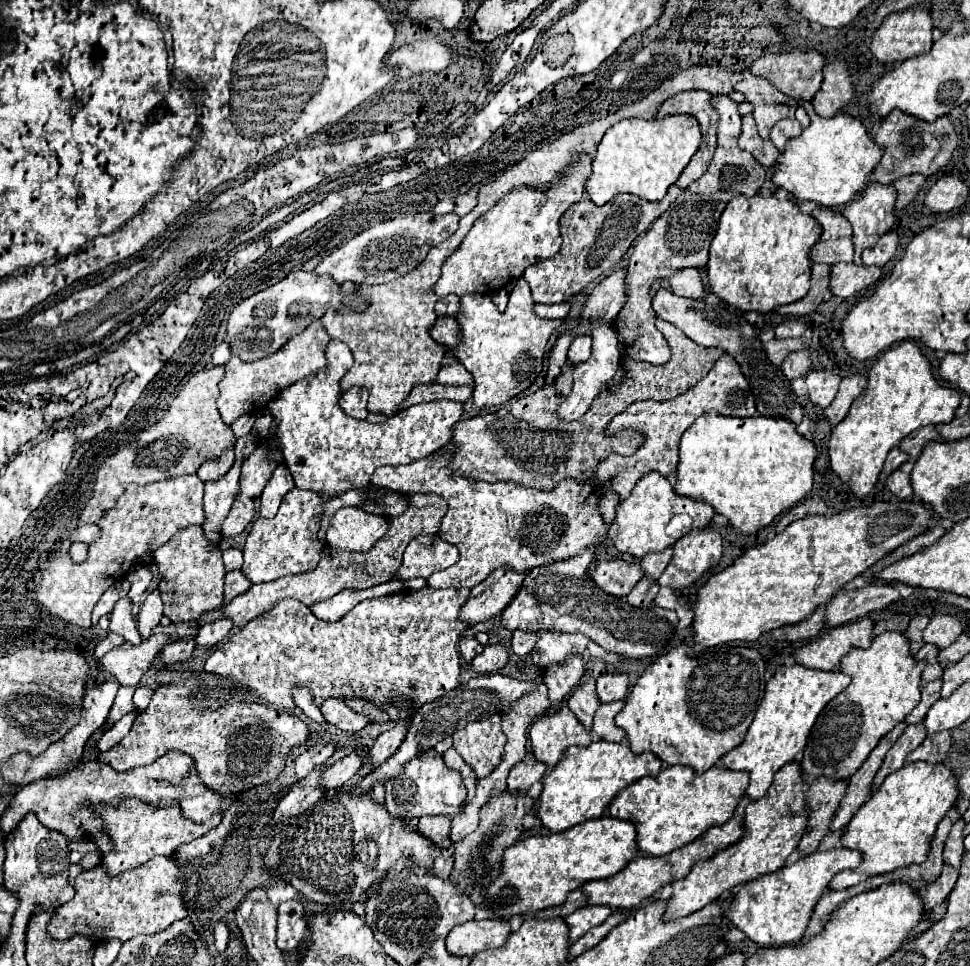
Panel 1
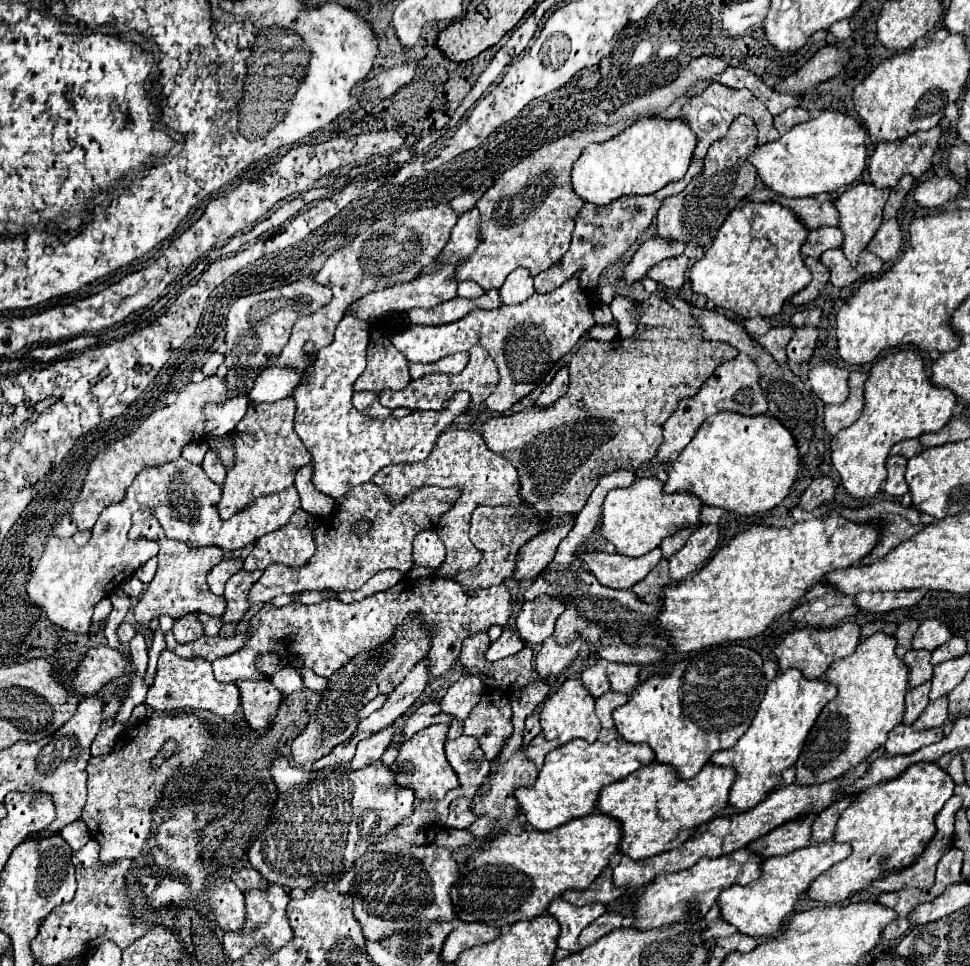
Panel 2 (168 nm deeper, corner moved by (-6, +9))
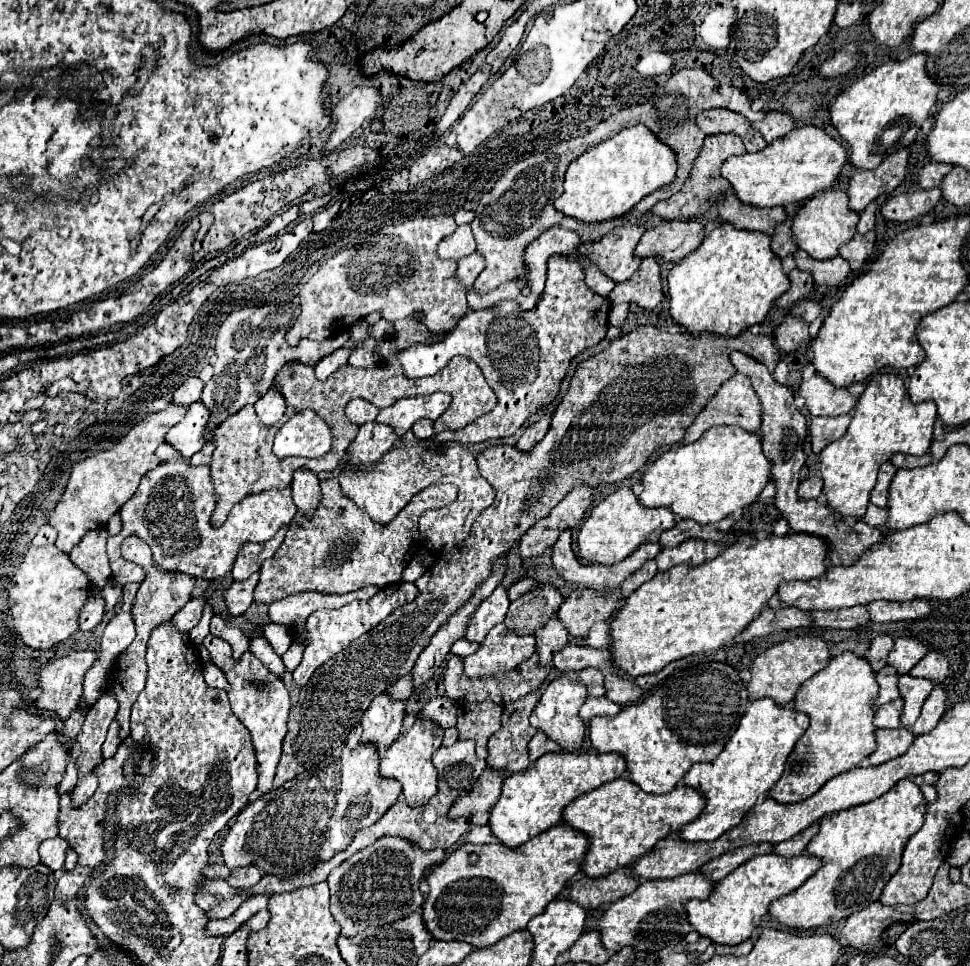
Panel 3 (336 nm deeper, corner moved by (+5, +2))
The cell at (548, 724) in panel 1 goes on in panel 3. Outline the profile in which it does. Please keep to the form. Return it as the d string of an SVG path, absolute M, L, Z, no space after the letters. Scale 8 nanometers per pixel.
M565 674L555 678L537 702L537 706L531 714L531 726L537 728L539 732L545 732L563 750L579 750L583 744L583 738L585 738L585 724L579 718L579 708L583 706L585 698L587 698L587 688L579 680L571 682Z

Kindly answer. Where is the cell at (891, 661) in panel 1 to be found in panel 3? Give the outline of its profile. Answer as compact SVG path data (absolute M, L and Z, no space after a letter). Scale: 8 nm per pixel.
M843 652L841 656L831 658L827 668L803 682L795 696L795 708L799 708L799 712L807 712L811 724L789 754L785 772L769 790L769 796L781 804L801 802L813 796L827 780L851 768L857 768L863 758L875 752L877 728L873 724L873 718L877 694L879 684L869 660L853 652Z

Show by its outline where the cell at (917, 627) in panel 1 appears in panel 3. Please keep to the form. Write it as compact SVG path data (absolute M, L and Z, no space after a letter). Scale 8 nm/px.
M881 634L871 640L871 648L867 650L865 658L871 662L871 668L879 672L883 666L887 666L887 654L893 648L893 638L889 634Z

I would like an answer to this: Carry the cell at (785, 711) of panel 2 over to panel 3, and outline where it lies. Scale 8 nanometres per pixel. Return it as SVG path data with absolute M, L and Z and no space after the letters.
M771 698L753 700L747 708L737 732L725 744L723 752L713 762L693 764L683 778L685 784L697 788L707 798L707 808L701 816L689 824L685 824L679 832L679 838L699 842L699 840L715 840L723 832L737 826L743 816L757 804L759 796L769 792L783 774L787 756L793 746L801 738L801 734L809 726L809 716L805 712L795 710L793 706L781 706Z

